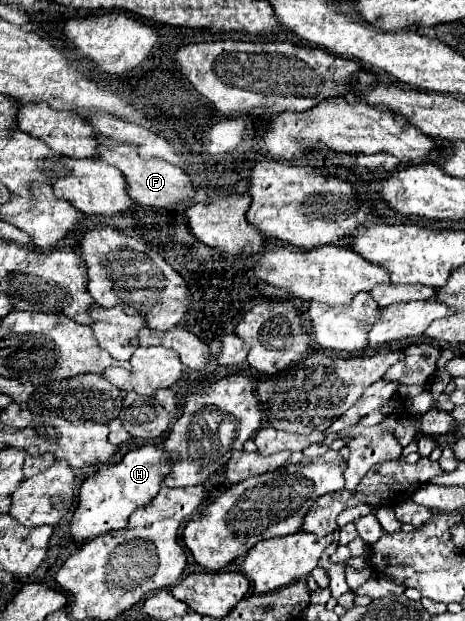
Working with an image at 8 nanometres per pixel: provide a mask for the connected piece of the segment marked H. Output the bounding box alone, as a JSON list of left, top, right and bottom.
[70,444,170,540]

